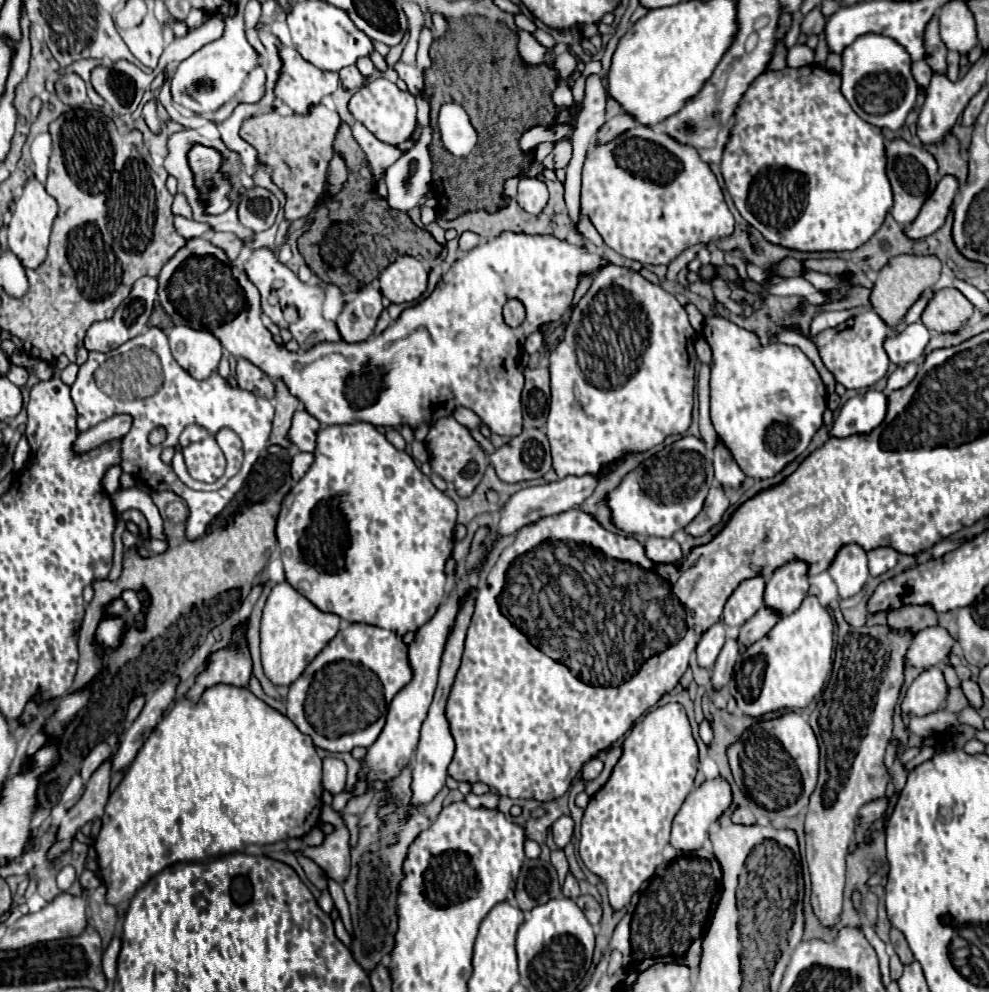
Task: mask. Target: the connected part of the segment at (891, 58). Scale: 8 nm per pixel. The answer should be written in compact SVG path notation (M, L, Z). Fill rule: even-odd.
M865 33L843 49L841 59L841 93L853 111L875 127L887 127L891 131L901 129L917 99L917 83L911 75L909 53L891 37Z

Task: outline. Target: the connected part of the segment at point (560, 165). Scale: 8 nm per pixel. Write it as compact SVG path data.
M569 138L560 140L555 145L555 149L543 159L545 169L553 169L553 171L557 171L557 169L565 169L565 167L569 165L569 161L571 161L572 151L573 147Z

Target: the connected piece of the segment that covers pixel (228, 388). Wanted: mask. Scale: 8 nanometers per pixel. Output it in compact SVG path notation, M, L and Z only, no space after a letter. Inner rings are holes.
M149 327L143 335L137 335L135 339L123 343L121 349L109 351L109 355L89 351L89 359L79 367L77 379L71 385L71 399L77 407L77 431L87 431L113 415L125 413L133 417L130 431L122 438L121 469L125 473L135 475L135 481L147 485L151 491L167 489L185 499L191 511L187 519L187 539L197 539L207 531L211 519L217 517L225 509L225 505L235 497L235 493L247 479L247 473L259 459L259 453L269 445L267 441L271 435L273 421L271 401L261 399L241 387L229 385L227 379L223 379L217 371L203 381L193 379L183 367L177 365L169 351L167 335L157 327ZM191 411L195 413L191 415ZM191 423L203 425L211 433L219 431L221 427L231 427L241 437L245 451L245 461L239 469L241 477L229 479L227 487L221 487L213 493L193 491L185 487L185 483L181 483L175 471L171 471L171 467L161 461L161 453L166 447L177 446L181 431ZM155 427L167 429L167 441L160 446L152 446L148 441L149 433Z

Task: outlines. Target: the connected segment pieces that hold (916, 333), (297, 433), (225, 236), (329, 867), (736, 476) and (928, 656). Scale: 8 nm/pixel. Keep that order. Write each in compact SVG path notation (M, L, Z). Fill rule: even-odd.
M919 320L917 323L907 325L901 333L891 335L885 341L885 351L891 363L905 365L905 363L917 361L923 355L923 349L927 347L927 343L929 343L929 331Z
M297 411L297 415L293 415L293 425L291 425L291 431L289 431L289 439L301 451L313 451L319 427L321 427L321 423L317 419L313 419L307 411Z
M213 233L211 243L221 247L227 253L229 261L235 261L239 251L241 251L241 247L243 247L243 241L237 235L233 235L233 233Z
M325 805L321 809L321 819L331 823L335 831L325 835L323 843L317 847L303 847L303 855L313 859L327 877L337 883L343 883L349 877L349 861L351 861L351 847L349 847L349 829L339 811Z
M717 441L715 445L715 455L713 455L713 465L715 465L715 479L719 485L725 489L739 487L739 483L745 479L745 473L729 453L729 449Z
M927 627L919 631L907 651L907 665L929 669L945 661L955 645L955 637L943 627Z

